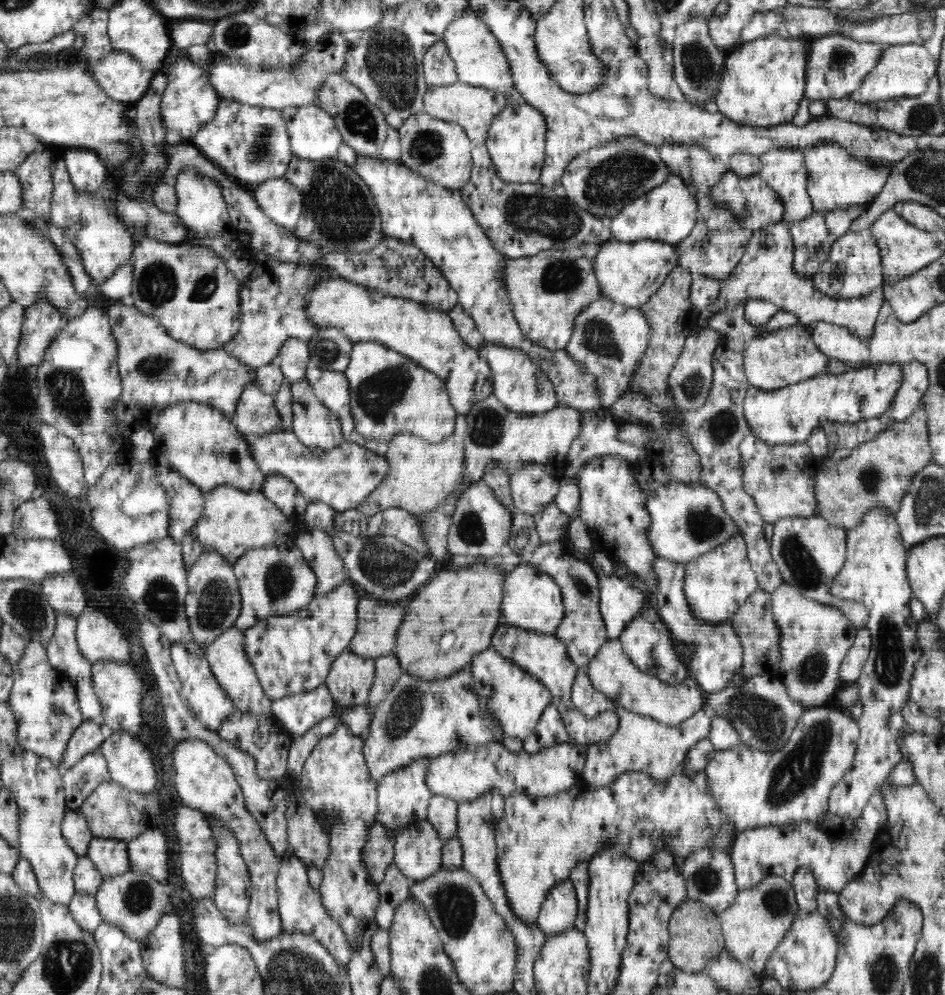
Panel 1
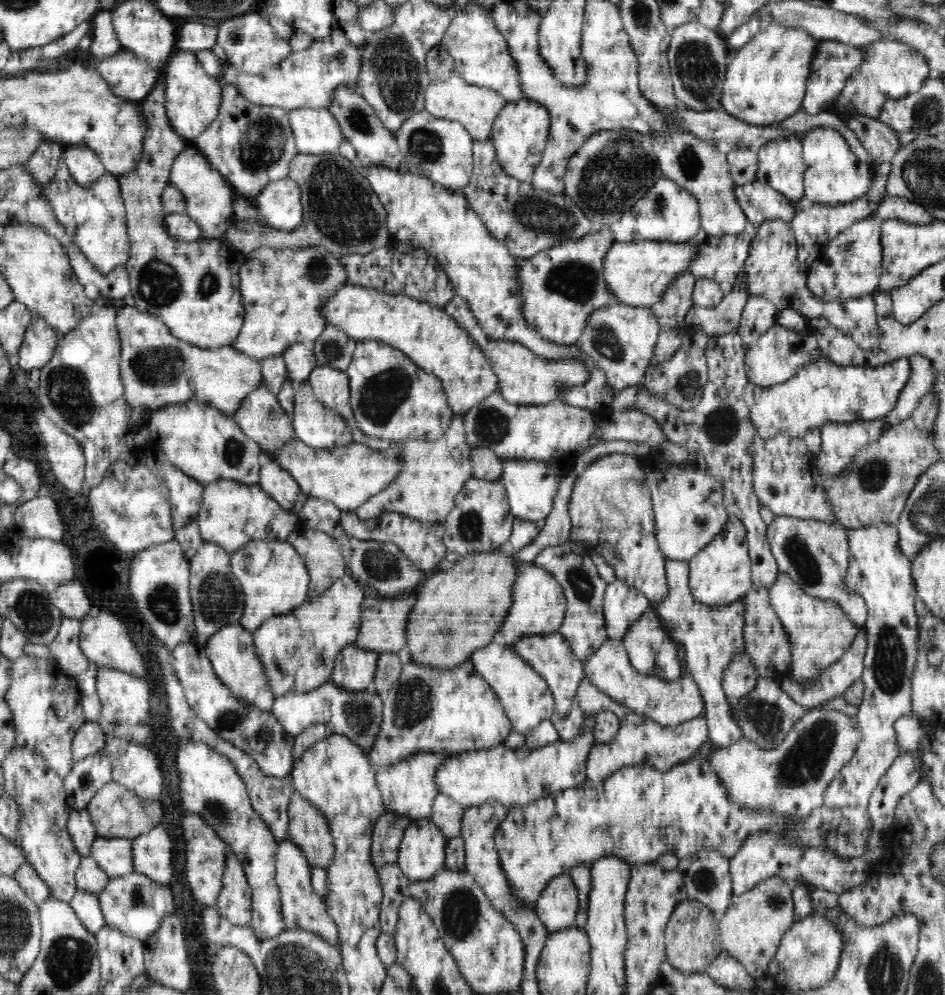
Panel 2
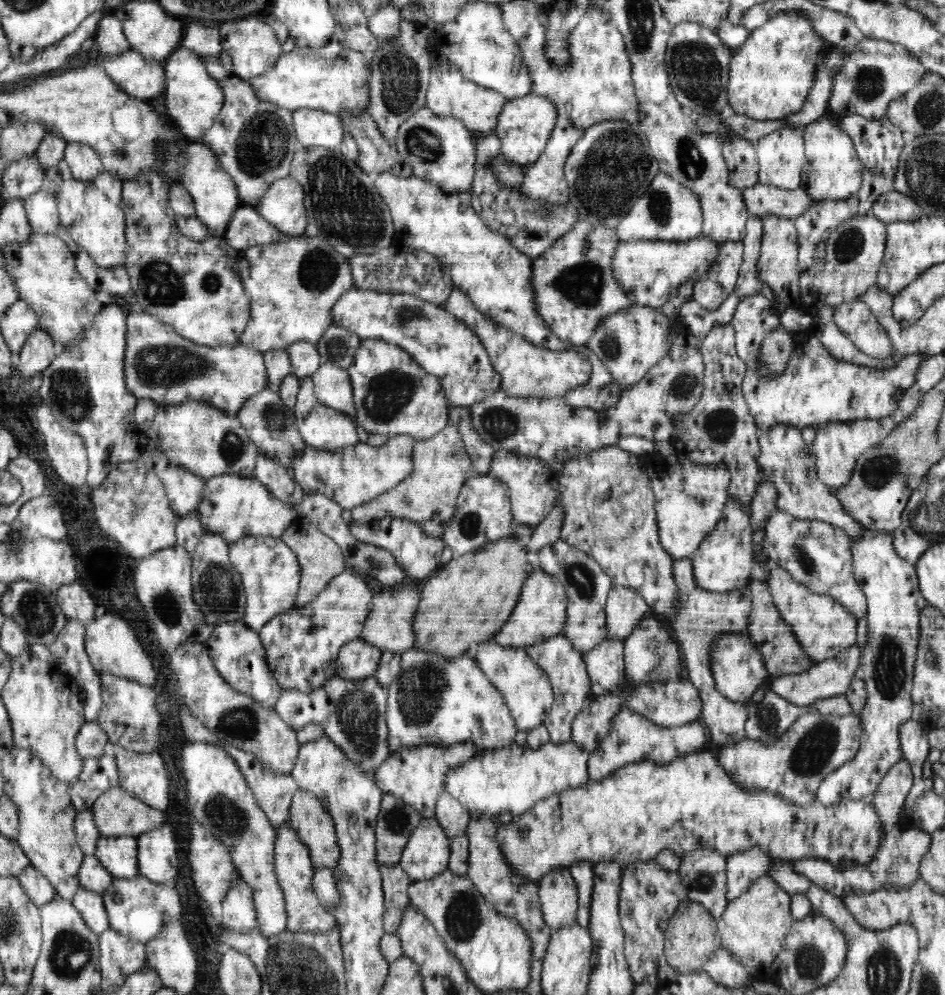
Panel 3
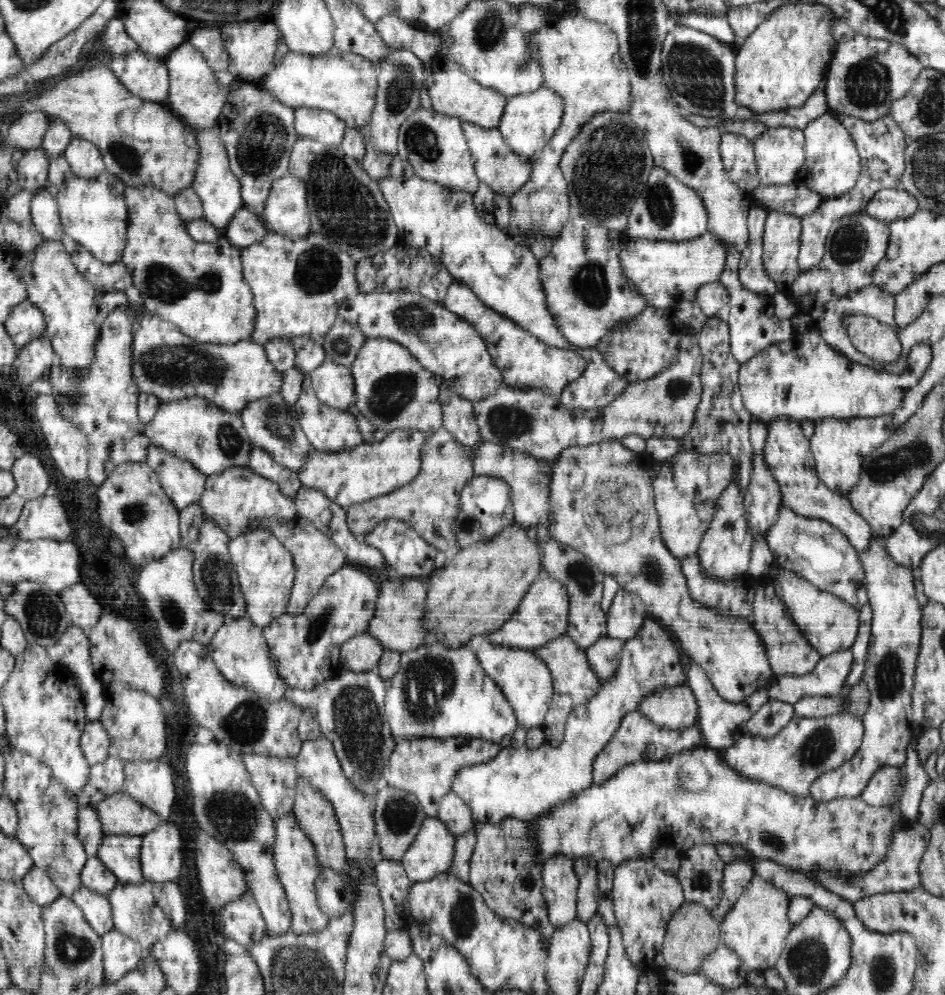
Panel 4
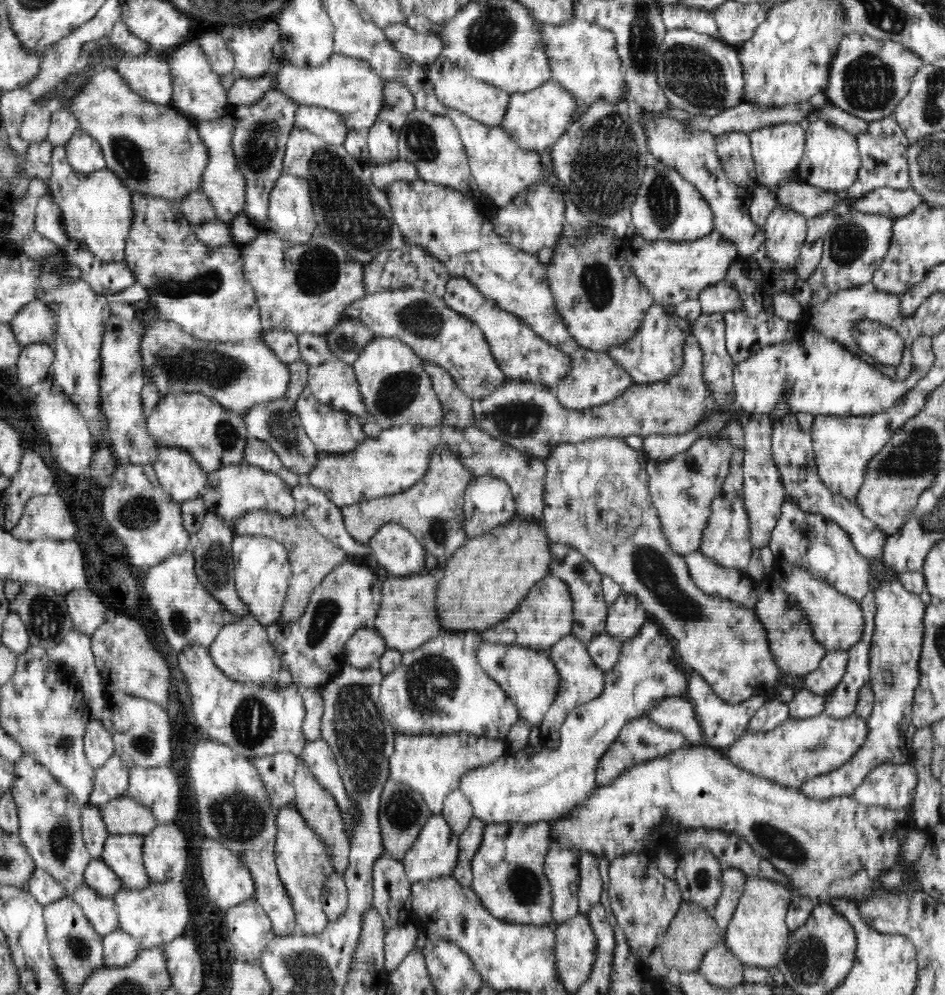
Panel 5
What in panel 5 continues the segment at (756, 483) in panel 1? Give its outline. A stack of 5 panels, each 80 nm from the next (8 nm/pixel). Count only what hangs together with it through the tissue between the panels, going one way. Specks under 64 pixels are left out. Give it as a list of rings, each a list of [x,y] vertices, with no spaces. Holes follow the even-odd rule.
[[[790,413],[777,421],[773,421],[772,453],[774,453],[774,463],[780,469],[790,505],[799,506],[806,512],[819,513],[826,519],[832,519],[842,529],[846,530],[856,550],[868,560],[874,561],[884,558],[884,543],[889,535],[880,531],[874,522],[864,516],[860,506],[855,501],[835,494],[828,489],[828,486],[824,485],[816,465],[816,454],[814,453],[811,433],[802,430],[796,421],[795,414]]]

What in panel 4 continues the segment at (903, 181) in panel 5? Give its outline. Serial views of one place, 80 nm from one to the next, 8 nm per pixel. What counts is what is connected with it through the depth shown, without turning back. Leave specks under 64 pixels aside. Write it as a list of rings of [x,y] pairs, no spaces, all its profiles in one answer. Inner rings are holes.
[[[838,114],[841,123],[849,130],[851,137],[857,146],[861,168],[860,176],[856,184],[835,199],[826,199],[824,202],[808,216],[801,217],[801,248],[798,255],[800,270],[807,271],[816,266],[825,254],[825,242],[831,224],[842,216],[848,216],[854,212],[861,212],[870,198],[882,190],[882,188],[901,188],[901,180],[905,171],[905,150],[907,147],[907,137],[898,123],[888,114],[880,120],[864,121],[854,116]]]

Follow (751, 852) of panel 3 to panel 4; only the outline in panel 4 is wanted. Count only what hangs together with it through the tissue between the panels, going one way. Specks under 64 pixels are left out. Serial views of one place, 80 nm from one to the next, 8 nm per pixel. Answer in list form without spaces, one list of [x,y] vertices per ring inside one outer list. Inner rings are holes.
[[[740,859],[725,865],[722,896],[715,912],[712,912],[720,924],[724,920],[726,913],[733,907],[733,904],[736,904],[738,897],[742,894],[753,875],[752,867],[750,867],[748,861]]]

